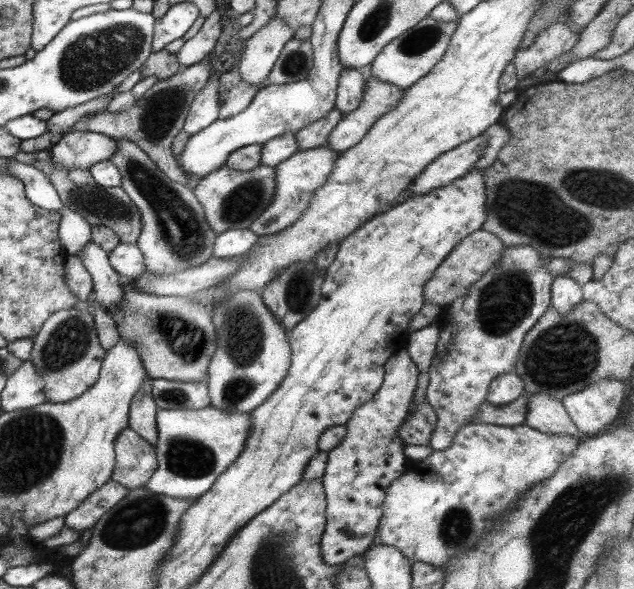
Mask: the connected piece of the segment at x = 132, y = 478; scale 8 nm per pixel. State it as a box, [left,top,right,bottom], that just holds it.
[110,426,158,489]

